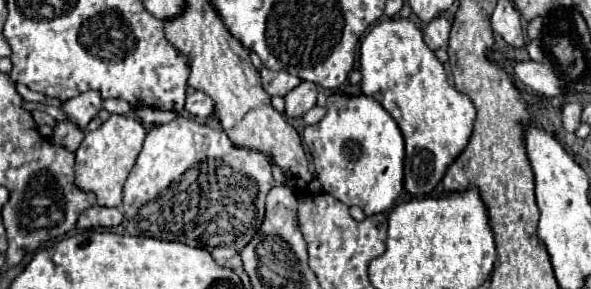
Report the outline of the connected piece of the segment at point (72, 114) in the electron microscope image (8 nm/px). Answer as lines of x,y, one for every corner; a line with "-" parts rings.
95,91
81,93
75,99
69,99
61,105
61,111
65,113
67,121
75,121
79,129
87,129
89,121
101,111
101,97

